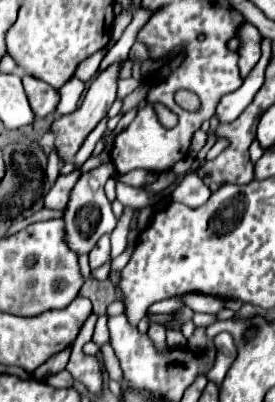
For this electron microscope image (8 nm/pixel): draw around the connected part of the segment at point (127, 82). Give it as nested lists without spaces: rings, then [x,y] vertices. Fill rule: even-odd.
[[[133,77],[121,79],[118,82],[117,97],[124,99],[127,95],[138,88],[140,82]]]

